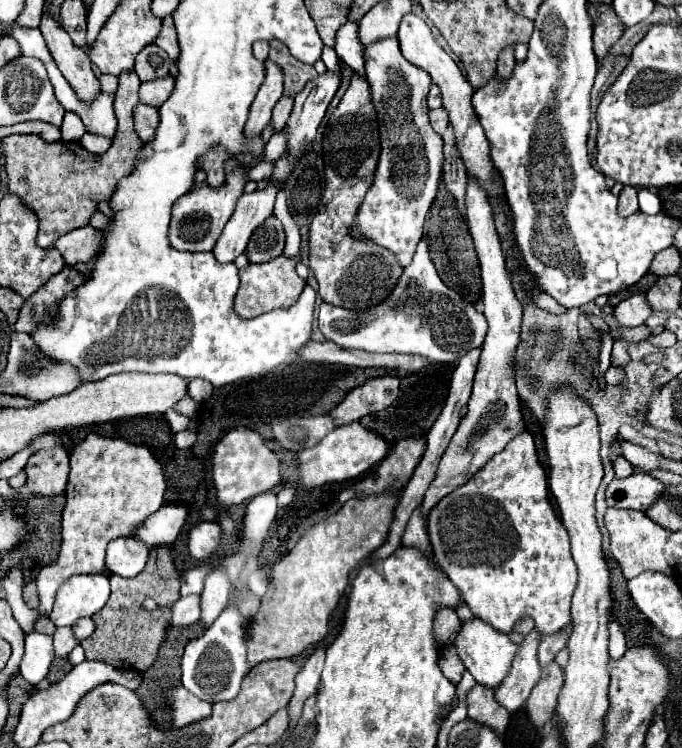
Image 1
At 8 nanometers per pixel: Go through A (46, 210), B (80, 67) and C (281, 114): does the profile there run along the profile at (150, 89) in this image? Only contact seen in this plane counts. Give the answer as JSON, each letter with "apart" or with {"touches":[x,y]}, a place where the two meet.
{"A":{"touches":[138,93]},"B":"apart","C":"apart"}

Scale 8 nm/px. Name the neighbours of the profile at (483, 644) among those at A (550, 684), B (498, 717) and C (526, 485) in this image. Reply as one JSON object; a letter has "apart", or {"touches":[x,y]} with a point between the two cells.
{"A":"apart","B":{"touches":[485,685]},"C":{"touches":[491,625]}}

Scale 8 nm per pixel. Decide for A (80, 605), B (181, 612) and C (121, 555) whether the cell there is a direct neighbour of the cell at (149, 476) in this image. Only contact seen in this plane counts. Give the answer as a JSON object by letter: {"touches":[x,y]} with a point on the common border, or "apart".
{"A":{"touches":[67,581]},"B":"apart","C":{"touches":[110,541]}}

